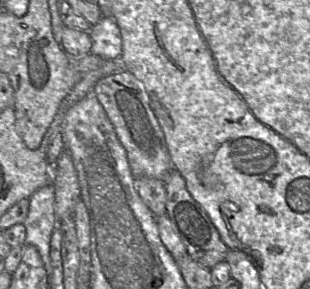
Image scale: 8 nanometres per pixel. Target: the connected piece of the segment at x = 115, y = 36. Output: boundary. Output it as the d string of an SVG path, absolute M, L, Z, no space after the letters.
M102 17L89 30L92 40L91 52L102 59L118 59L122 54L122 36L113 18Z

